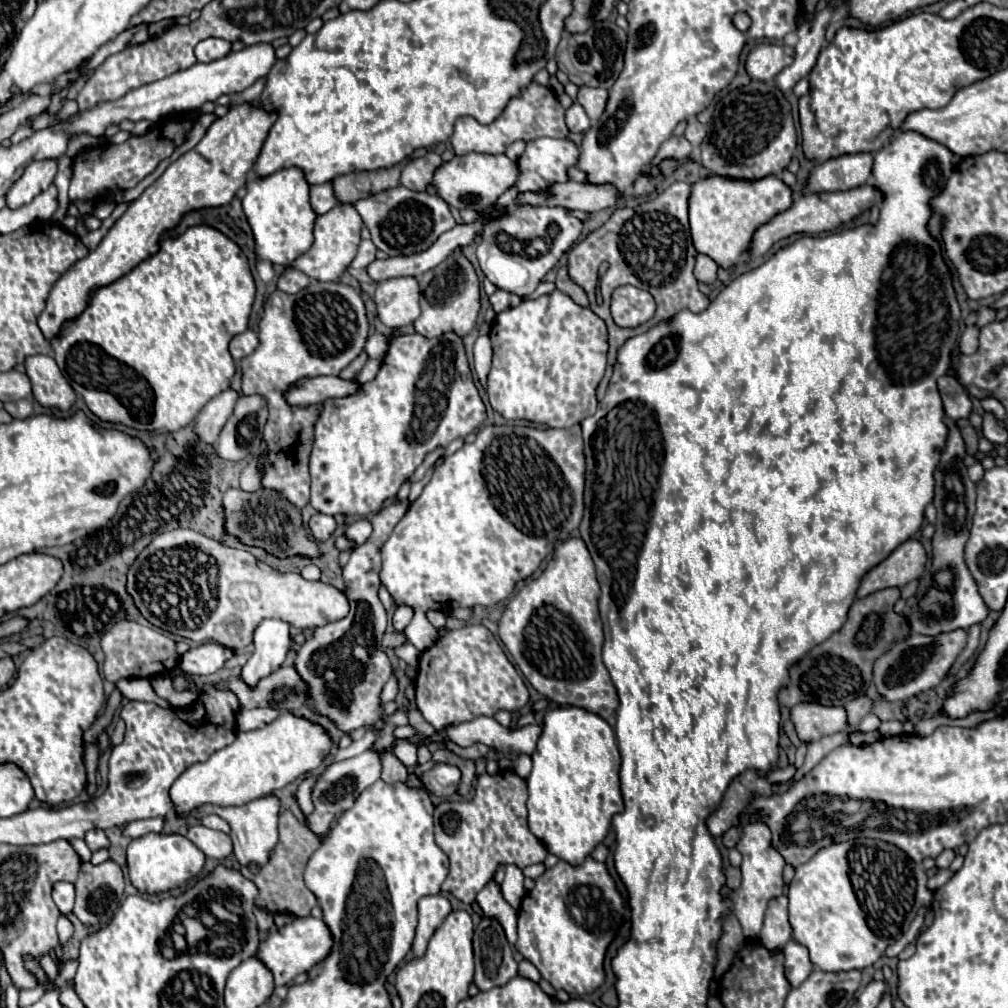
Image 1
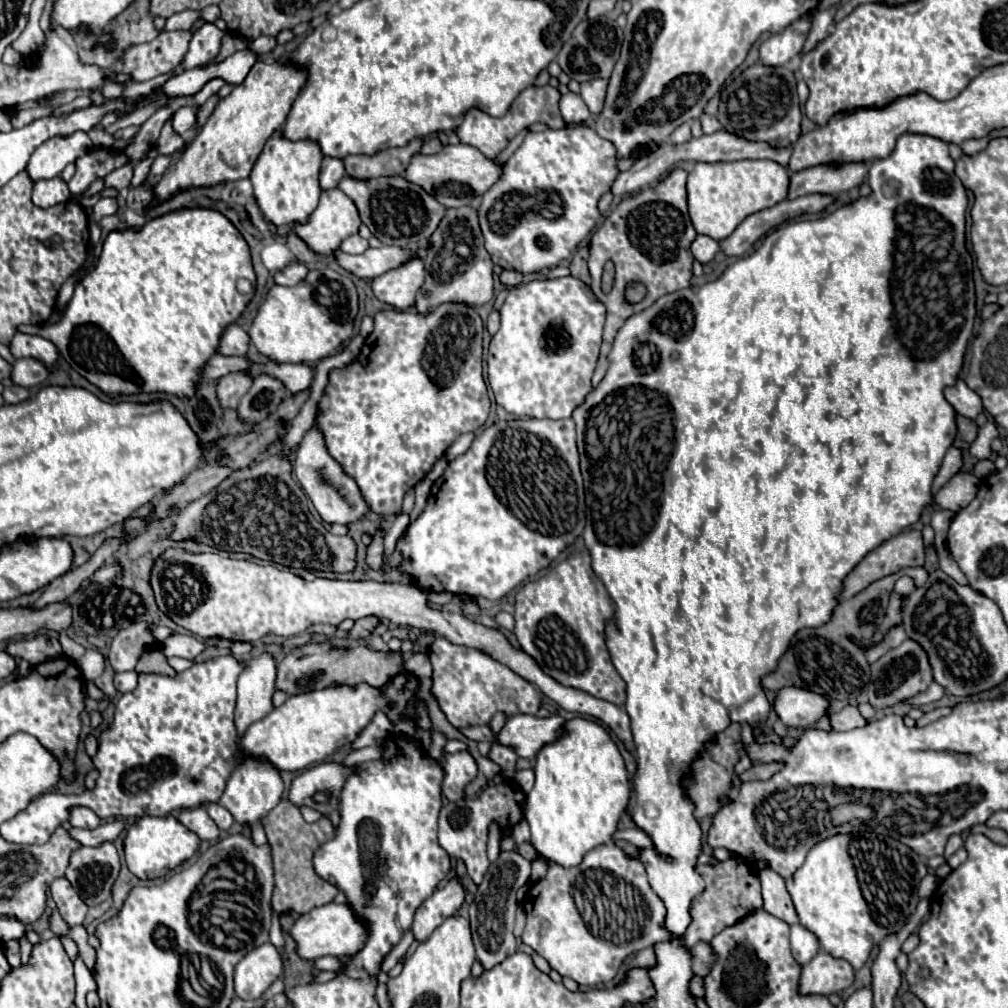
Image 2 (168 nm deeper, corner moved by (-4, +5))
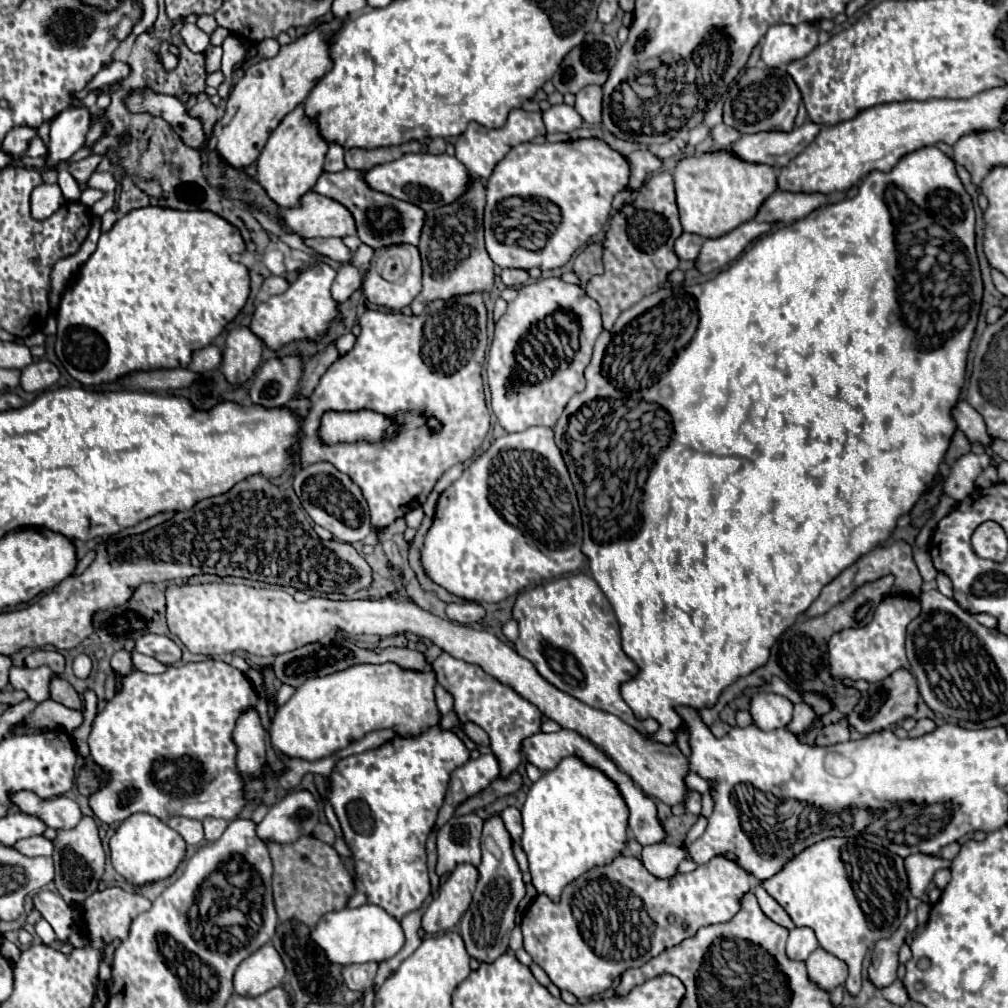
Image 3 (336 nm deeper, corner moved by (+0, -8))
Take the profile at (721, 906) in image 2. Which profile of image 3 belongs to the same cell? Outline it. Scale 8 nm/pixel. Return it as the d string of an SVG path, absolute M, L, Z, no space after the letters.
M617 856L611 864L597 866L571 882L563 890L561 902L555 904L543 894L535 898L521 922L525 950L531 954L533 962L547 972L559 990L569 990L579 1002L586 1003L611 988L613 980L627 968L643 966L663 950L693 936L703 926L731 920L739 912L741 896L749 892L749 886L751 876L735 862L721 856L711 858L693 872L675 874L667 880L653 876L637 858Z

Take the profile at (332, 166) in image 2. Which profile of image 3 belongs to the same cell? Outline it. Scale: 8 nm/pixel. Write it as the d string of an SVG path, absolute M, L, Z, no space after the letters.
M331 142L331 144L329 144L327 158L325 158L325 166L323 166L323 170L327 170L327 172L339 172L339 170L343 170L343 168L345 168L343 154L345 154L343 146Z

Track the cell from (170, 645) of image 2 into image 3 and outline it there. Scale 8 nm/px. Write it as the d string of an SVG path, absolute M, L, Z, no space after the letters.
M145 634L135 640L135 650L147 656L157 658L163 664L173 664L181 660L181 648L167 636L159 634Z

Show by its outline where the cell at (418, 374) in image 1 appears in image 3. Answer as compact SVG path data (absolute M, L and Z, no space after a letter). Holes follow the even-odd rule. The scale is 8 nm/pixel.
M471 292L471 294L461 294L459 298L435 300L419 316L415 314L407 316L401 312L367 310L359 318L359 324L361 324L361 334L357 336L355 346L347 354L339 356L327 368L327 372L319 378L319 384L313 390L311 396L313 408L309 410L303 424L301 464L305 468L313 462L331 462L337 470L349 474L351 480L359 484L359 488L363 490L369 502L373 528L387 528L393 520L407 514L411 502L415 508L421 506L445 470L473 458L475 450L483 444L489 432L491 422L485 406L483 380L481 380L483 358L487 348L487 310L483 304L483 296L479 292ZM361 408L383 412L399 420L403 430L395 440L385 440L379 444L355 442L355 444L325 446L319 442L317 428L323 412L361 410ZM423 414L439 418L443 422L443 430L431 434L431 430L425 426L427 418L423 418Z

